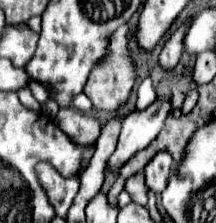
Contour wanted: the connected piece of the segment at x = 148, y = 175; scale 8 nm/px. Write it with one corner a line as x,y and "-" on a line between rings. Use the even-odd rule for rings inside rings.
159,151
143,169
145,171
145,179
147,185
153,193
161,193
167,187
167,179
171,173
171,165
173,165
173,157
167,151

